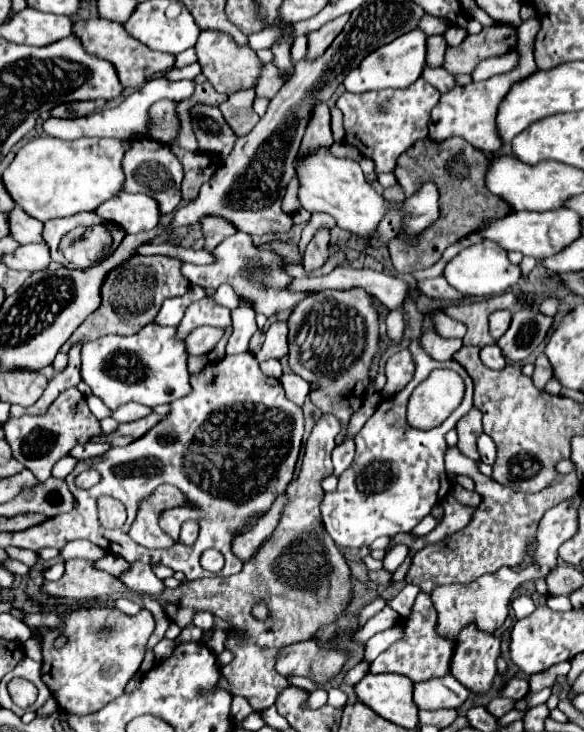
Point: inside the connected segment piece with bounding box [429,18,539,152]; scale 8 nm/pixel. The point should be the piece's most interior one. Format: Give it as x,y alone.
469,111

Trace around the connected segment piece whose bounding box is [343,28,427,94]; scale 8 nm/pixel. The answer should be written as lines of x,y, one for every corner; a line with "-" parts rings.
411,30
399,38
395,38
391,44
385,44
363,58
363,62
351,70
343,82
347,92
363,94
367,90
383,90
383,88
407,88
411,86
425,68
425,52
427,52
427,34
423,30

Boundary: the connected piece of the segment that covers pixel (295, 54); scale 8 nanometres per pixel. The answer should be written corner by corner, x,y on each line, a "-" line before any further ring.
299,36
297,42
293,42
293,46
291,46
291,58
293,58
293,62
299,62
305,56
307,56
307,38

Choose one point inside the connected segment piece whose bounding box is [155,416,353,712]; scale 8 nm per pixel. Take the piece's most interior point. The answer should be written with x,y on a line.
299,573

